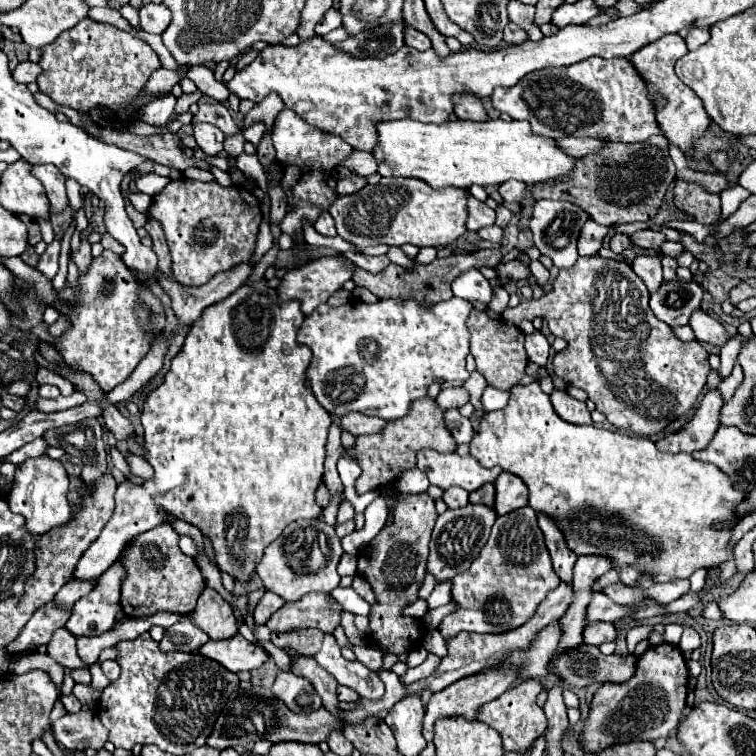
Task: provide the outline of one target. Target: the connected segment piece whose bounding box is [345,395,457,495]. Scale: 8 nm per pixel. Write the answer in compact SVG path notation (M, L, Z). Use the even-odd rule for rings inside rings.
M425 395L421 401L413 401L411 411L403 419L389 421L379 433L357 437L357 445L353 449L345 449L345 453L353 455L363 469L355 485L357 495L381 489L383 485L393 483L405 469L413 469L417 463L417 451L425 447L433 447L439 453L453 453L457 449L457 443L445 427L443 413L445 411L435 403L435 399Z

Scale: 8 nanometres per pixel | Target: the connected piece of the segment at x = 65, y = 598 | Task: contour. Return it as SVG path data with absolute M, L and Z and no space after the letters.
M69 579L61 587L61 591L55 595L55 601L59 605L69 605L71 607L77 599L81 599L83 595L87 595L95 585L97 585L97 581L73 581L73 579Z

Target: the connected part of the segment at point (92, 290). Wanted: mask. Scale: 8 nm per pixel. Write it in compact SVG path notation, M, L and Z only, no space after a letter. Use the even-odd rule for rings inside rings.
M107 249L103 251L101 257L93 259L93 263L89 265L89 269L85 273L79 273L79 291L73 293L69 283L65 283L65 289L57 291L57 303L53 303L51 307L59 315L67 317L67 321L69 321L67 331L63 331L63 335L59 337L57 343L53 343L53 347L61 353L61 359L65 361L65 365L69 369L83 371L83 373L89 373L91 377L95 377L97 385L101 385L101 391L109 391L109 389L117 387L121 381L125 381L131 375L131 371L137 367L137 363L149 351L151 334L165 329L165 311L161 301L141 283L134 281L133 275L129 273L129 269L121 261L121 257L117 257L115 253L111 253ZM139 301L144 302L153 313L149 330L139 322L137 317L133 317L133 305L137 305Z

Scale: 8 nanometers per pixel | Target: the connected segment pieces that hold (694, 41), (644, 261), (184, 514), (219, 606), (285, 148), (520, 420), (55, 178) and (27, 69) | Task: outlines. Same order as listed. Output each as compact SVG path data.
M691 29L691 33L687 35L687 49L689 51L695 51L695 49L699 49L701 45L705 45L707 41L709 41L709 31L707 29Z
M635 255L631 261L631 269L643 279L647 289L655 293L661 287L663 281L663 271L661 271L661 261L653 255Z
M257 281L253 285L241 285L233 295L225 297L219 303L213 303L205 309L205 313L193 323L189 329L189 335L185 339L183 349L179 355L171 361L171 367L165 375L163 385L159 385L155 391L149 393L143 411L141 411L141 423L145 429L145 461L153 467L153 477L145 479L141 485L137 483L121 483L115 493L115 513L113 517L105 523L101 535L93 545L85 551L81 561L77 563L77 569L73 577L77 579L95 579L105 573L121 555L121 551L139 535L145 533L161 523L169 523L169 519L183 519L195 527L201 529L201 533L211 541L213 553L215 553L215 565L221 573L229 573L235 581L247 583L255 571L255 565L261 561L265 547L281 535L281 531L297 521L297 519L317 519L323 509L315 501L315 491L321 485L321 475L323 475L323 459L325 459L325 443L327 443L327 433L331 427L331 415L317 403L313 397L311 389L305 387L305 369L311 361L311 351L303 345L297 345L295 337L297 331L303 323L303 313L299 309L301 305L297 301L287 301L283 305L277 305L277 291L269 289L265 281Z
M207 587L201 591L197 607L191 615L195 625L201 627L211 639L229 639L237 635L237 623L231 605L215 589Z
M283 109L283 113L277 115L275 125L273 125L273 147L277 151L277 161L283 167L283 181L281 187L289 197L289 203L295 205L295 211L287 213L283 221L279 223L279 229L289 235L297 235L299 243L305 245L303 241L303 229L301 229L301 219L315 221L321 211L329 209L331 201L335 199L335 191L327 187L327 179L331 177L331 171L353 151L349 143L345 143L341 137L333 133L319 131L317 127L309 125L301 117L293 113L293 109Z
M537 379L533 383L529 383L529 385L525 385L525 387L523 385L515 385L505 409L491 411L491 413L483 415L479 431L475 433L475 437L471 441L471 455L477 457L483 467L499 465L503 471L509 471L509 473L521 477L523 483L529 489L529 507L535 509L537 513L543 513L543 515L551 517L557 523L557 527L565 533L565 543L569 545L569 549L573 549L573 553L577 553L577 555L605 555L605 557L613 559L613 567L619 569L619 579L627 587L637 587L639 579L643 575L653 577L653 581L657 581L657 583L669 583L669 581L675 581L675 579L687 579L693 571L697 571L701 567L709 569L713 565L721 565L721 563L733 559L733 551L729 547L733 527L725 527L725 525L729 521L733 521L733 519L735 519L735 523L739 523L737 505L747 497L747 493L737 489L733 485L733 481L729 481L727 473L721 473L721 469L717 469L717 465L693 459L689 453L677 453L677 455L661 453L655 447L653 441L647 441L647 437L635 437L635 435L629 437L629 435L605 431L605 429L599 429L599 427L593 427L593 425L571 425L571 423L563 421L555 413L553 405L549 401L549 395L545 395L541 391Z
M33 165L33 175L43 183L49 199L49 213L63 213L69 205L65 193L65 177L55 165Z
M25 61L25 63L19 63L17 69L13 71L13 79L17 83L33 83L37 77L41 75L41 65L37 63L31 63L31 61Z

